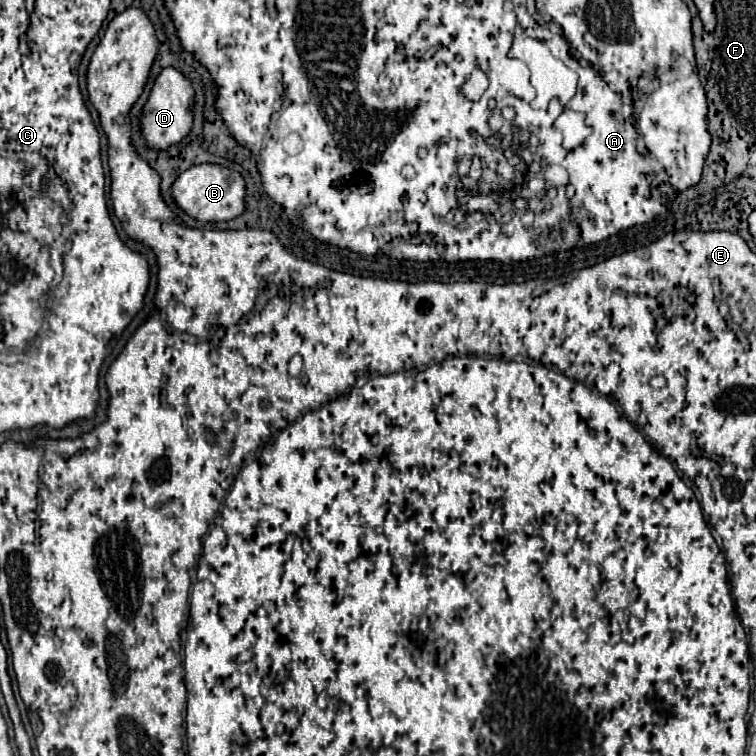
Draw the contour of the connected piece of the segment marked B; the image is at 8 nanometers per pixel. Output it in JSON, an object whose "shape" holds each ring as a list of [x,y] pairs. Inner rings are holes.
{"shape":[[[195,165],[183,171],[171,185],[171,193],[177,207],[201,223],[229,221],[239,217],[245,209],[245,183],[241,175],[219,165]]]}

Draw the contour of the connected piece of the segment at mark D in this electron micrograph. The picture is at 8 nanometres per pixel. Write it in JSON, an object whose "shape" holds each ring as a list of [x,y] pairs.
{"shape":[[[173,67],[163,69],[157,75],[155,85],[149,91],[147,103],[143,105],[141,133],[145,137],[147,147],[151,147],[155,151],[163,151],[163,149],[169,149],[171,145],[177,145],[193,127],[193,115],[189,109],[191,103],[193,103],[193,87],[191,87],[189,79]]]}

